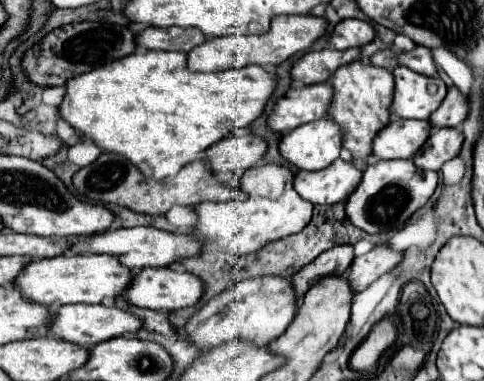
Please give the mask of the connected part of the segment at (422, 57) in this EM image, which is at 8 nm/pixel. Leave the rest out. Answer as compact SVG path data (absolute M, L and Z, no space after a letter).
M415 46L409 52L399 52L397 60L399 60L399 64L411 68L413 72L421 72L425 76L433 76L437 72L433 58L431 58L431 50L425 46Z

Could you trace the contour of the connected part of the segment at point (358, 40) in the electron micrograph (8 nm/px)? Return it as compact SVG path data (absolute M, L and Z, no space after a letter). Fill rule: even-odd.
M345 20L333 28L329 44L337 50L347 50L353 46L363 46L375 38L375 30L369 22L363 20Z

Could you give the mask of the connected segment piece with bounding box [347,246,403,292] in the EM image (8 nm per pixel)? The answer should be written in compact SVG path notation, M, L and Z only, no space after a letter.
M375 246L369 254L355 258L351 264L351 272L347 276L347 282L353 292L361 292L367 286L371 286L379 276L389 274L399 262L403 254L393 252L391 248L385 246Z

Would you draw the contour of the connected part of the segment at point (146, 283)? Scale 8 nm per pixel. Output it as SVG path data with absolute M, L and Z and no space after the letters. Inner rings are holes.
M161 266L161 268L143 268L139 274L135 274L133 282L129 282L129 290L121 294L121 300L139 308L171 312L171 310L193 306L201 298L201 294L203 294L203 282L199 282L197 276L189 272L175 272L171 268Z

